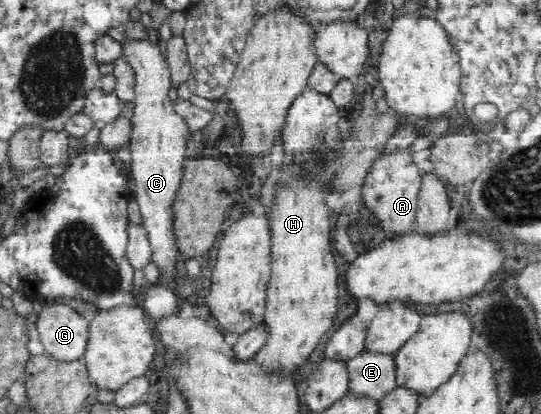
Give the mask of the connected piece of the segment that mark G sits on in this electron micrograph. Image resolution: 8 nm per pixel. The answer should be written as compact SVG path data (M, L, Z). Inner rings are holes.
M63 303L43 305L36 329L44 351L59 360L83 358L89 345L90 318Z

